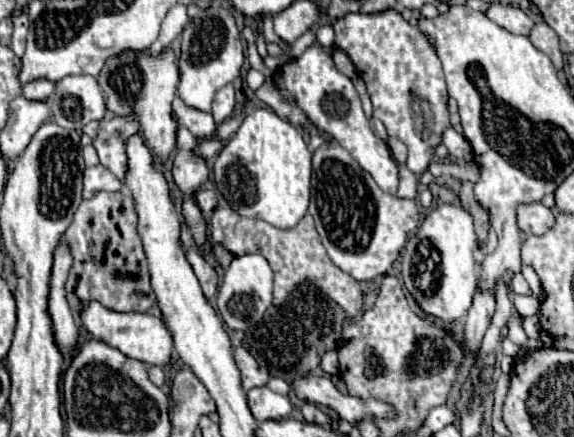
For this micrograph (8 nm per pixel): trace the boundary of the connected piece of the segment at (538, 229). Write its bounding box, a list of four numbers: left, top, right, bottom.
[517,202,555,236]

